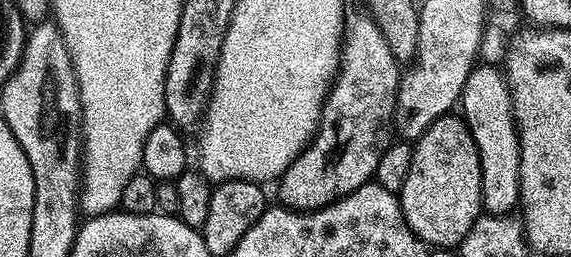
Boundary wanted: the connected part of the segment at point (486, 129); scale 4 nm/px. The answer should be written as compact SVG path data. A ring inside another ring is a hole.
M477 64L460 92L459 108L472 133L480 156L482 171L482 209L495 217L511 214L520 203L520 137L512 118L512 96L499 68Z

